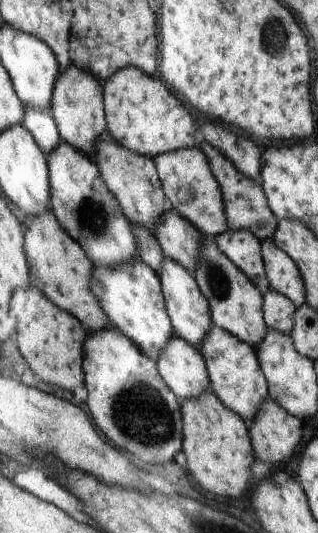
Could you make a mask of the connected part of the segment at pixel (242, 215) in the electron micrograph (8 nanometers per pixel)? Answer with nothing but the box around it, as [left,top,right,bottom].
[198,139,278,240]

